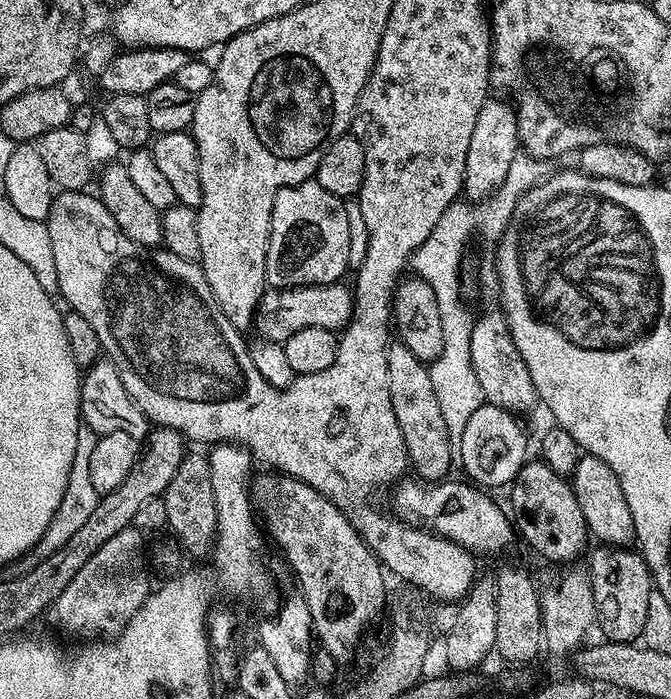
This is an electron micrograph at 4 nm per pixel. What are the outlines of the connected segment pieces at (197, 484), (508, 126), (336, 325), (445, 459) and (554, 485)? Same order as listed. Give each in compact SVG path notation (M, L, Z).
M196 454L185 455L170 486L164 491L162 499L166 502L168 528L188 555L202 556L213 549L217 526L217 506L215 479L211 463Z
M485 100L478 118L475 119L474 133L471 134L469 149L466 154L466 170L464 171L464 192L474 202L491 197L496 189L503 185L510 170L510 163L519 152L519 136L517 134L517 116L511 103L503 104L500 100Z
M344 282L307 284L305 288L273 288L265 291L256 308L254 332L260 340L283 344L298 330L321 328L339 333L352 323L352 288Z
M399 342L389 343L388 346L388 361L386 362L386 375L390 382L390 406L394 406L394 418L398 418L398 430L402 430L402 442L406 444L406 450L408 451L408 458L410 461L411 471L414 473L421 481L424 482L439 482L449 475L448 467L451 466L453 457L451 453L451 442L448 433L446 432L445 419L442 418L441 407L438 406L438 397L434 394L433 383L430 382L430 374L428 373L428 368L419 360L414 358L414 354L410 354L410 350L406 350L406 346Z
M532 458L520 467L512 480L510 491L507 507L519 539L521 536L538 555L557 560L557 565L564 566L575 561L572 559L583 550L584 539L589 539L590 533L582 518L578 498L574 498L571 483L550 470L543 460Z

